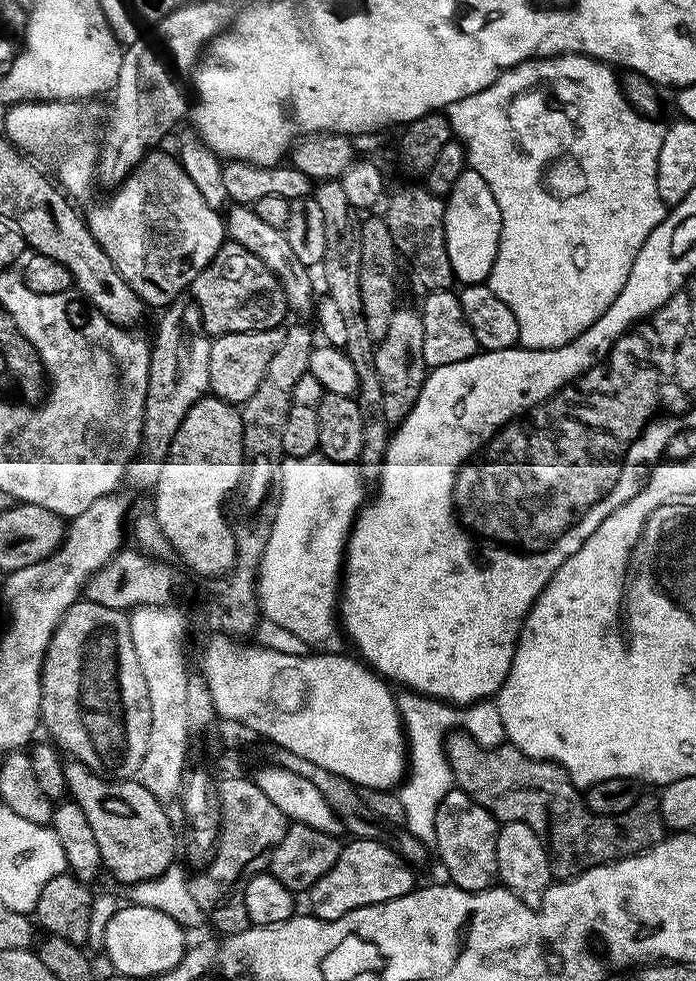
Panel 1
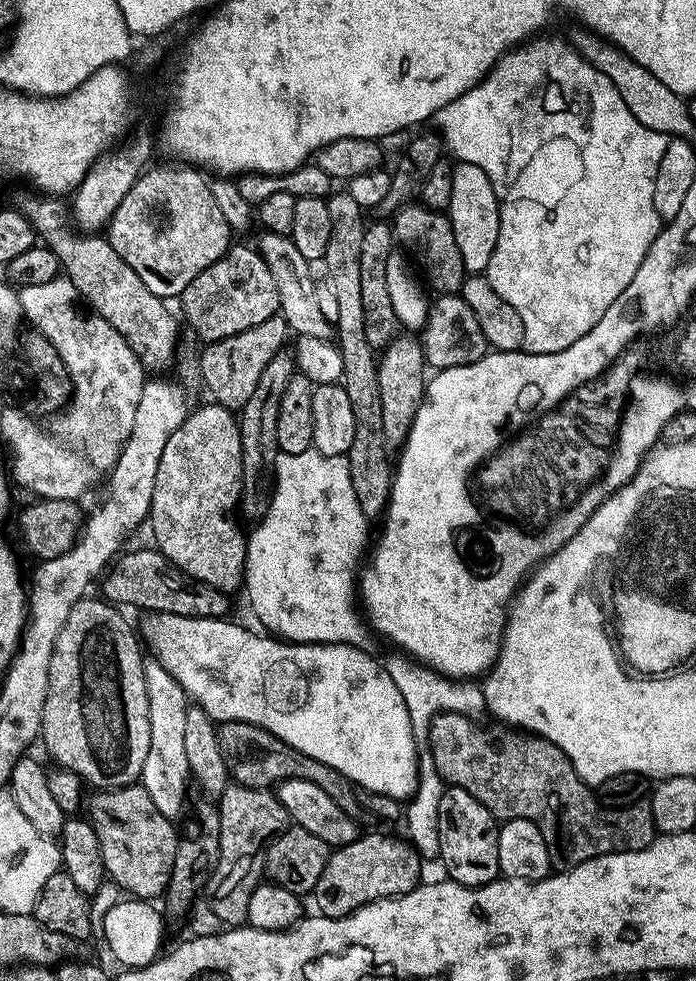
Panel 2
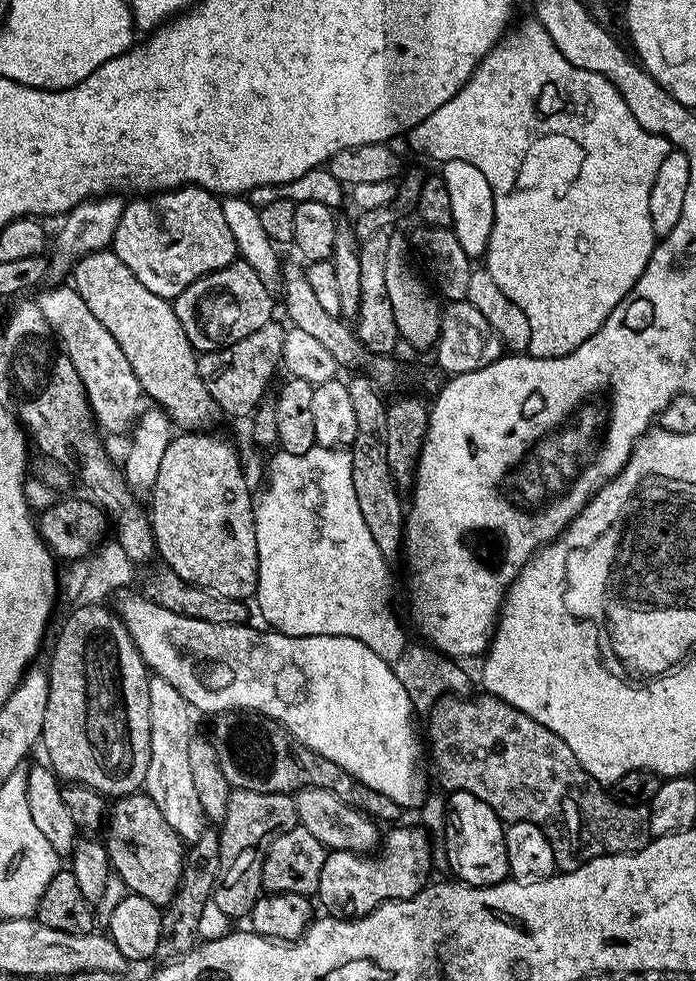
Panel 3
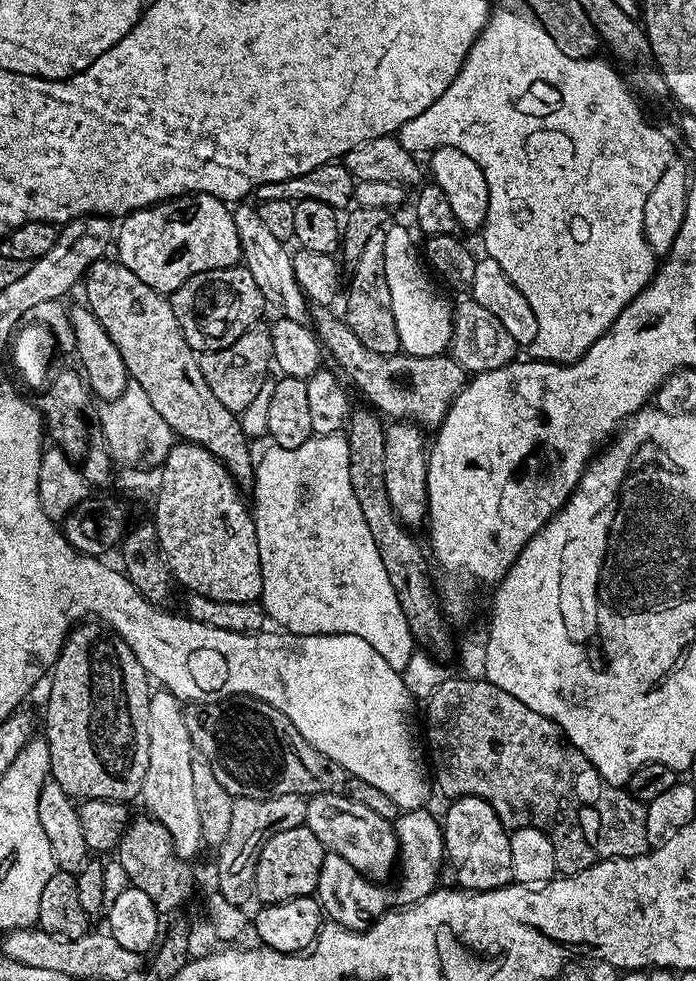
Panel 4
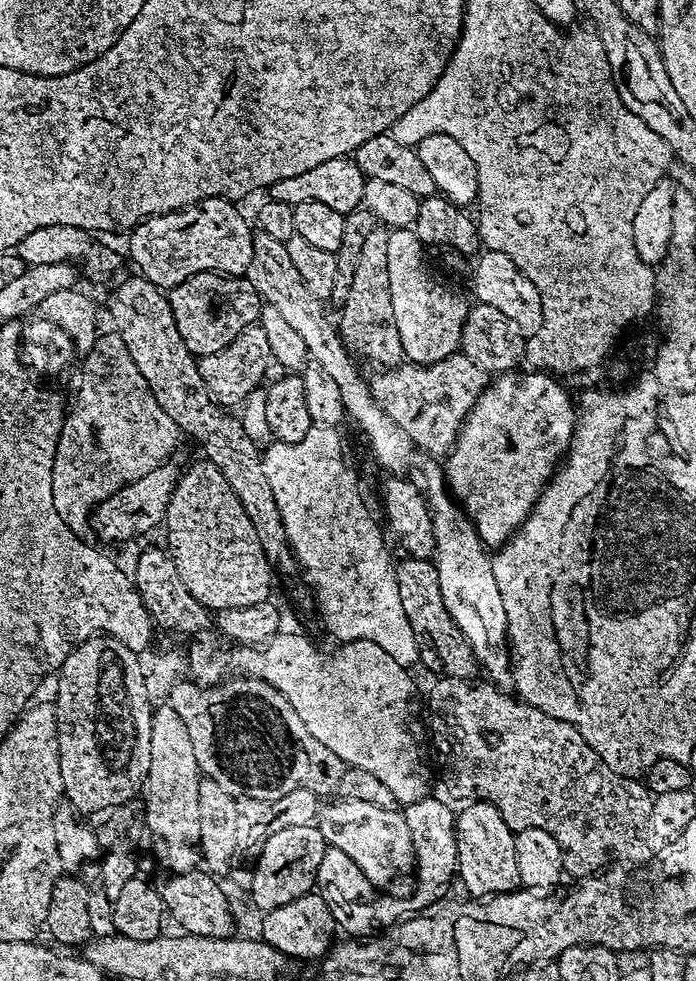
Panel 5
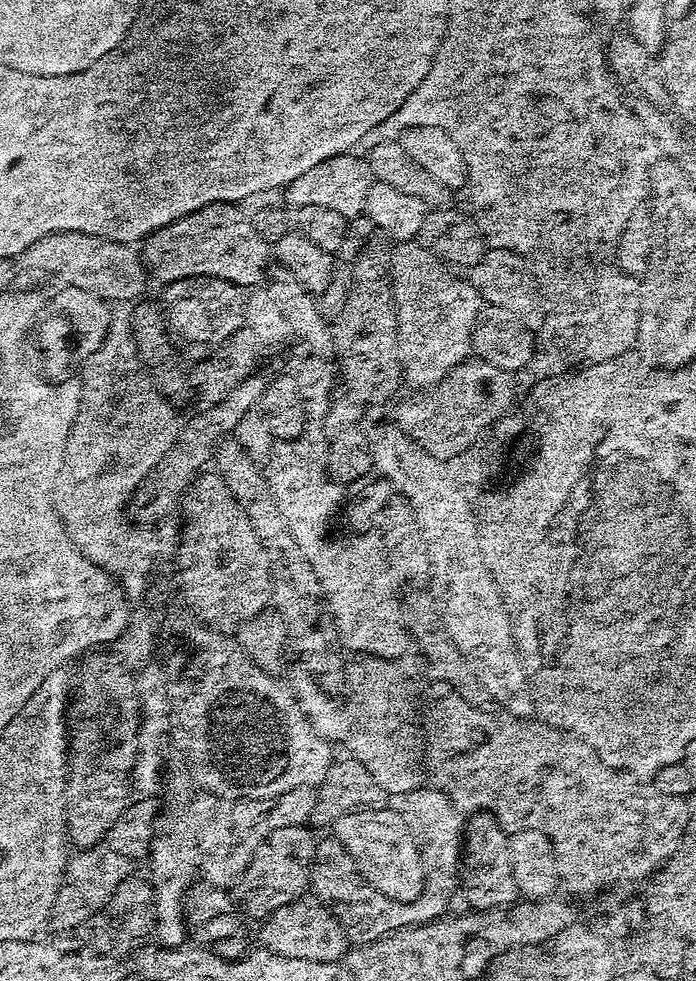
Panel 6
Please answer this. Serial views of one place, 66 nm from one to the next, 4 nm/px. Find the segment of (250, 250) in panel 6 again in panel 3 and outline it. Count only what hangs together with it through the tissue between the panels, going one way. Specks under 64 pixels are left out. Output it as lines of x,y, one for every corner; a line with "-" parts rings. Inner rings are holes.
181,186
161,192
164,192
161,196
152,194
147,198
132,198
125,203
110,248
132,271
134,278
138,278
138,282
150,290
150,294
158,294
162,299
172,302
198,278
231,264
237,259
238,253
234,234
230,234
230,226
226,226
226,217
222,214
223,203
213,193
195,186

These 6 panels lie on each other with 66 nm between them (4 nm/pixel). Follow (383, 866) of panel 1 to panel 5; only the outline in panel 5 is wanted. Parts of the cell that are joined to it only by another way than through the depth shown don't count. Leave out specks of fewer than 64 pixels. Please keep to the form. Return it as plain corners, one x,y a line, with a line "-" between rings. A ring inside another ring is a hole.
419,800
405,804
402,808
416,851
416,890
409,897
386,896
373,887
362,870
354,866
354,860
348,858
342,850
329,847
325,849
322,866
318,866
315,891
332,911
337,925
349,932
349,937
371,939
399,923
402,917
431,909
437,903
435,900
439,898
440,892
446,891
448,883
454,880
454,858
458,854
456,812
448,809
442,801
434,800

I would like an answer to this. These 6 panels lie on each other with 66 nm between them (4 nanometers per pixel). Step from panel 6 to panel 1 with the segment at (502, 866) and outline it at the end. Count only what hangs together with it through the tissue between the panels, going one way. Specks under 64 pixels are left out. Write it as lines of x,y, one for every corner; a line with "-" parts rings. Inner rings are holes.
451,790
437,808
434,818
437,842
434,852
440,855
444,868
448,871
447,879
462,890
480,892
491,888
498,880
498,846
496,833
498,822
478,802
474,802
459,790

